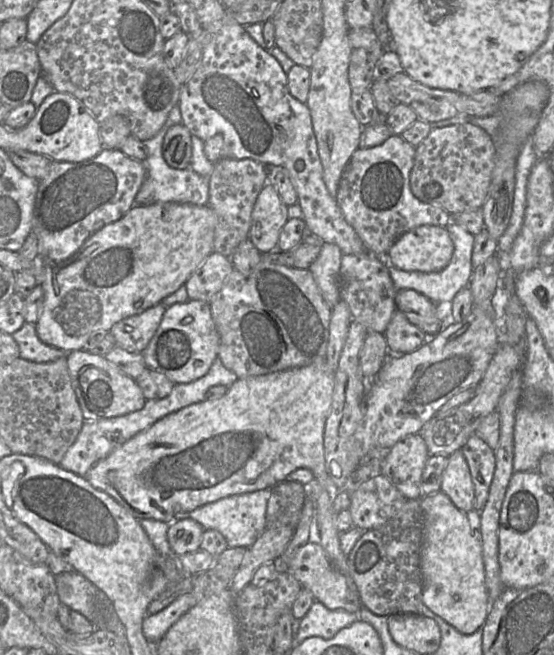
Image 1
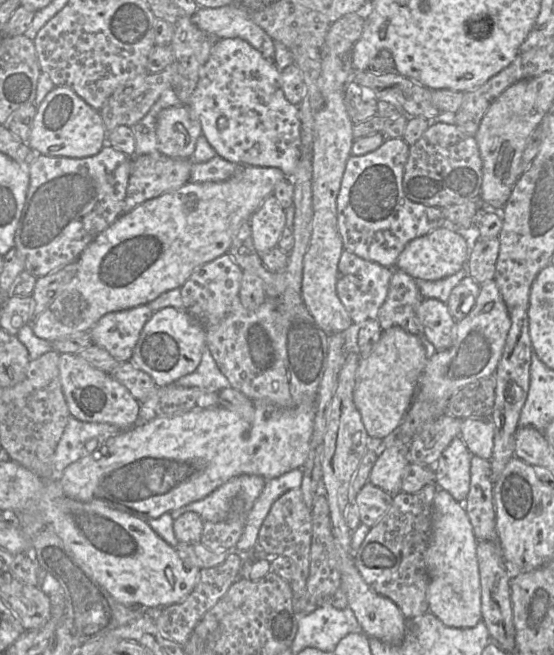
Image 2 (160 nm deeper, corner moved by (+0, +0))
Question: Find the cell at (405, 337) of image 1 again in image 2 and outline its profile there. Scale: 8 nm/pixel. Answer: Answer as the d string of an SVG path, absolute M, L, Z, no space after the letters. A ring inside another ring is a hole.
M393 269L387 297L377 315L382 331L399 326L410 334L421 336L416 310L423 299L416 280L399 269Z

